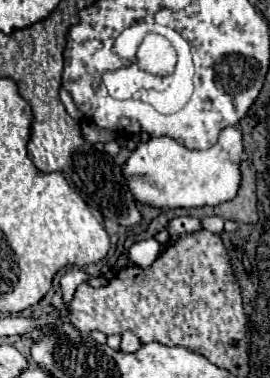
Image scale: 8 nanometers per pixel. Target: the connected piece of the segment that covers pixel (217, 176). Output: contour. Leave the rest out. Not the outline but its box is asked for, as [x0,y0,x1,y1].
[124,127,244,209]

